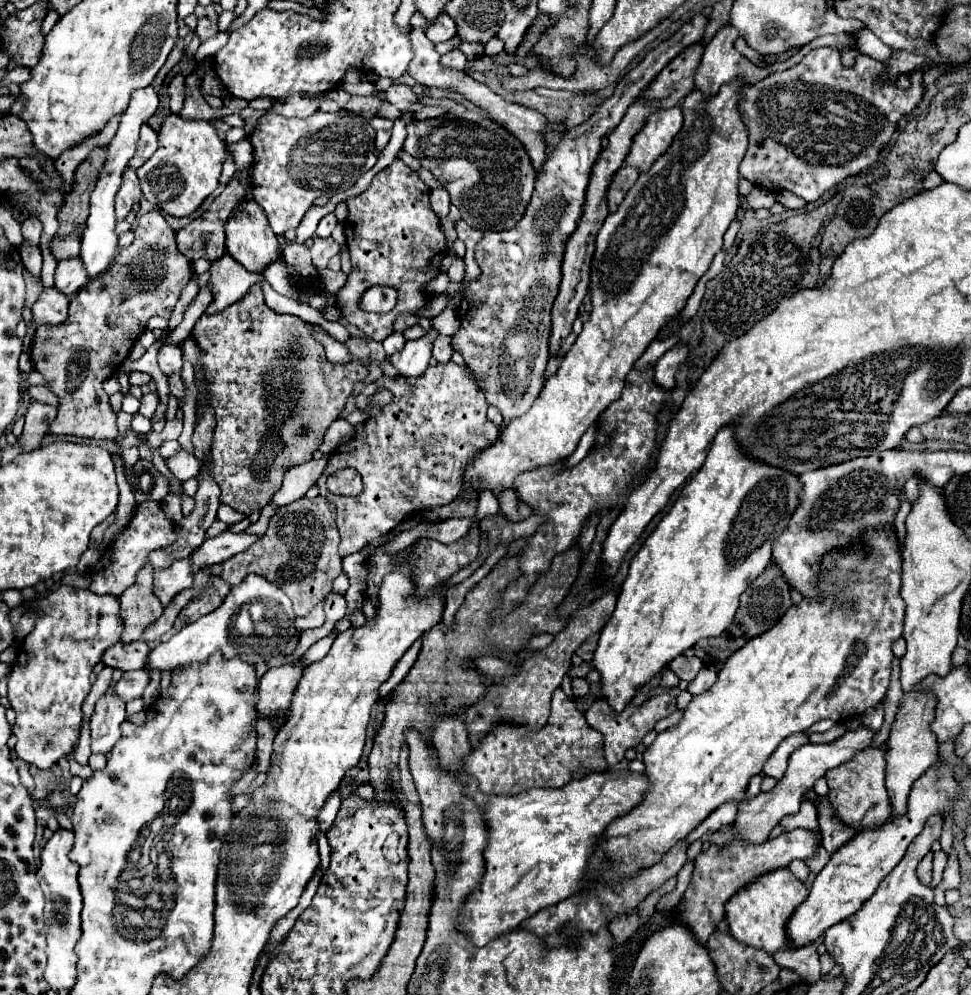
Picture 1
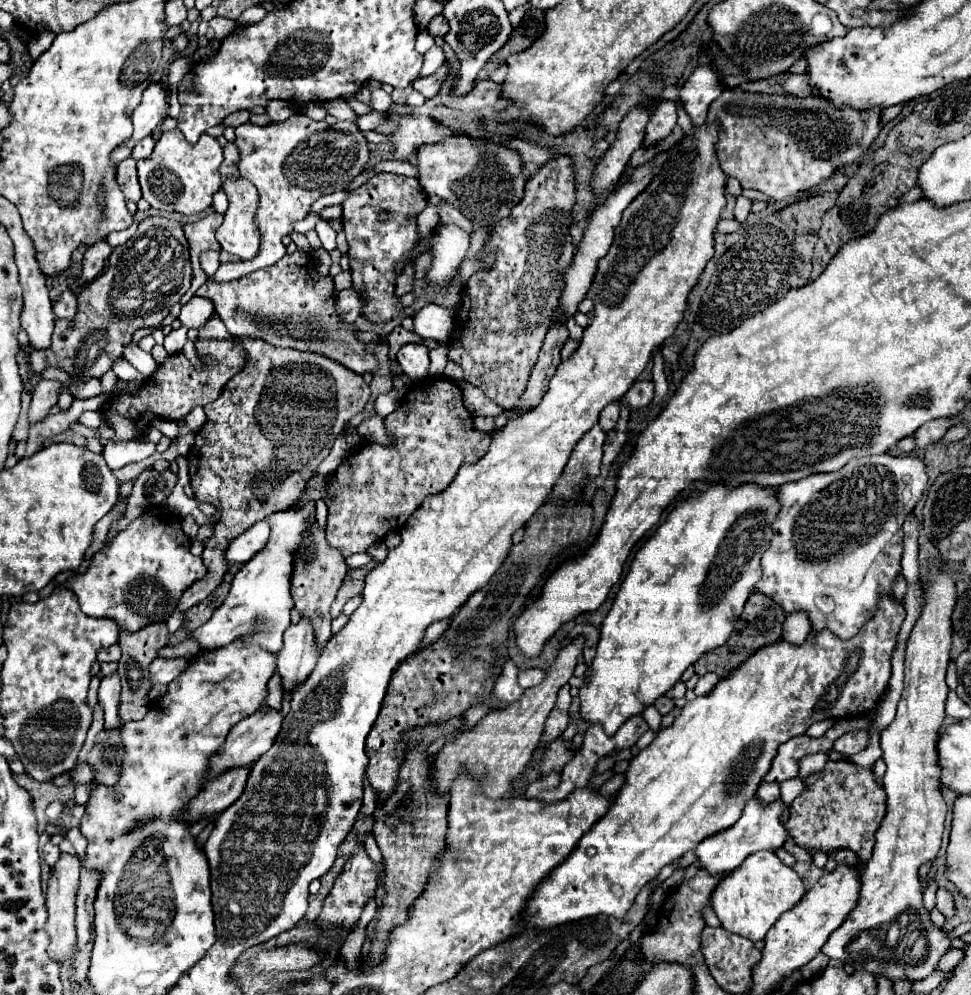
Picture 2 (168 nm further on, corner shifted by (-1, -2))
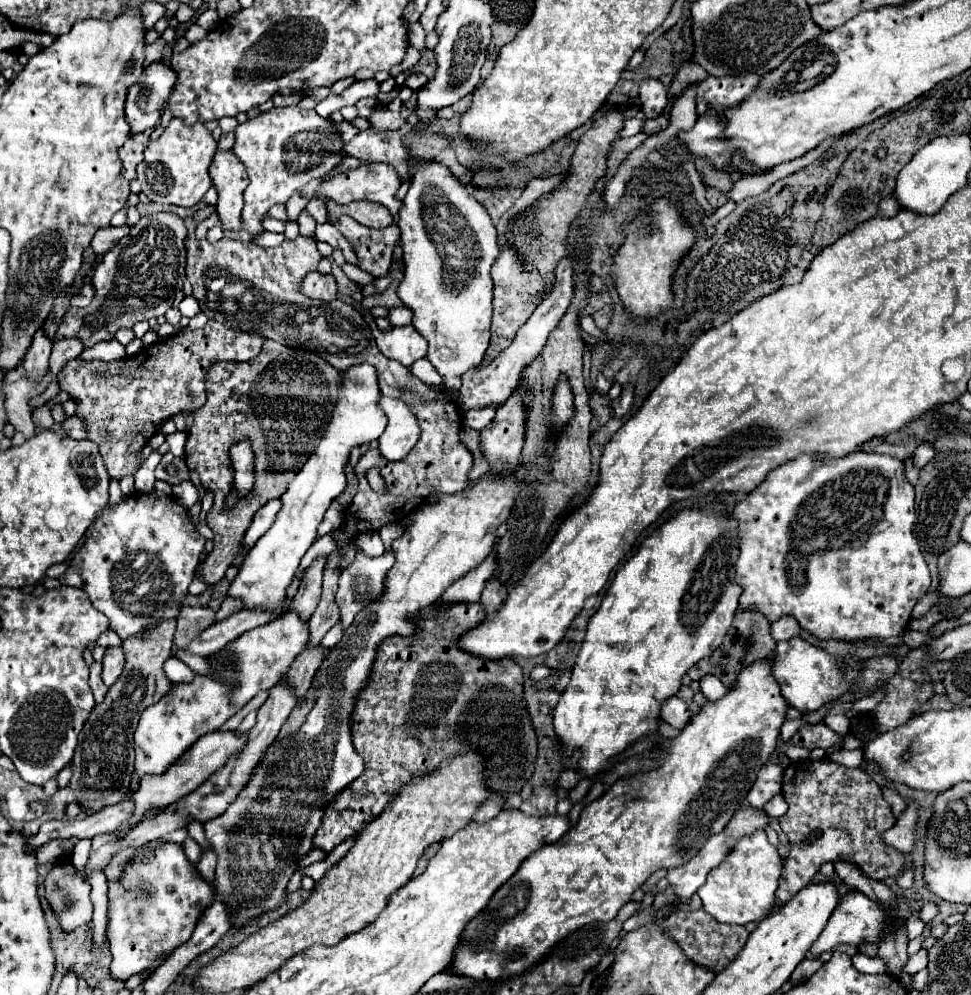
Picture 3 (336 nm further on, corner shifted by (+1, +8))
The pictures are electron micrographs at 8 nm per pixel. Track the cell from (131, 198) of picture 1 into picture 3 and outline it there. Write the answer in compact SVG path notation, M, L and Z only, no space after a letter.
M126 140L126 144L118 150L120 160L122 160L122 168L124 168L124 178L126 180L134 180L136 178L136 166L142 162L144 158L144 144L136 142L136 140Z

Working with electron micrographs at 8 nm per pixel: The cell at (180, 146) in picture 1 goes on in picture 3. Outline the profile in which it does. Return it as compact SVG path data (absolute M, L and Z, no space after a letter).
M172 118L164 134L150 140L144 150L144 160L138 164L138 182L142 184L142 192L158 204L176 204L186 208L196 206L212 186L208 170L216 150L218 142L204 124L188 128L180 118Z

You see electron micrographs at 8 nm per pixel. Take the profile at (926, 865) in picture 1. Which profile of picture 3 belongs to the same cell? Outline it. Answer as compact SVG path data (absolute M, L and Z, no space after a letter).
M800 760L792 762L784 770L784 786L782 794L788 802L788 812L780 818L780 826L784 834L790 838L790 854L784 860L784 872L778 888L778 906L786 904L798 890L802 890L814 874L820 870L822 862L838 862L850 860L858 864L870 878L886 880L888 877L898 876L904 868L904 856L890 850L882 842L882 832L888 824L894 822L894 814L890 804L882 798L880 786L860 768L846 768L844 764L836 764L832 760Z

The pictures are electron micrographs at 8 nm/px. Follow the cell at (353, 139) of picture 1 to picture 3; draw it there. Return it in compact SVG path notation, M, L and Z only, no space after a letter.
M274 106L272 110L236 126L232 152L244 162L250 176L250 184L244 190L242 220L244 230L252 240L266 232L262 220L274 204L288 202L288 198L310 180L326 178L346 158L346 154L340 152L342 146L342 134L332 120L318 116L316 110L302 110L298 106Z

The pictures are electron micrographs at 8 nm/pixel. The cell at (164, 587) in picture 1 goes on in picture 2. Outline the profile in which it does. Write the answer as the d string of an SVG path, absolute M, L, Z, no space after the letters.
M148 510L92 558L86 574L70 576L66 588L72 588L78 596L84 614L112 618L120 630L136 632L148 624L166 622L182 592L206 574L202 558L192 556L186 544L188 536L182 532L178 518Z

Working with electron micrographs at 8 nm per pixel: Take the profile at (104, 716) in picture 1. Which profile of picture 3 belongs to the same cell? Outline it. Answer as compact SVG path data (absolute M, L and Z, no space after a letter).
M114 646L114 648L108 648L106 650L106 656L102 660L102 680L106 686L112 686L116 682L116 678L122 674L122 668L124 668L124 652L120 646Z

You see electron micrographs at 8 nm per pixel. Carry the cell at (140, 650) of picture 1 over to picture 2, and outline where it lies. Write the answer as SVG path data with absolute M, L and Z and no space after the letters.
M114 644L110 648L102 648L102 652L98 654L98 662L118 662L120 660L120 646Z

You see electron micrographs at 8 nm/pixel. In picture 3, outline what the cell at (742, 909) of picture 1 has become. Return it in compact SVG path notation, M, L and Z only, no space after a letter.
M764 830L742 838L728 858L708 874L706 884L698 890L704 910L722 924L746 926L748 922L760 922L778 906L776 890L782 876L782 862L784 860L768 842Z

